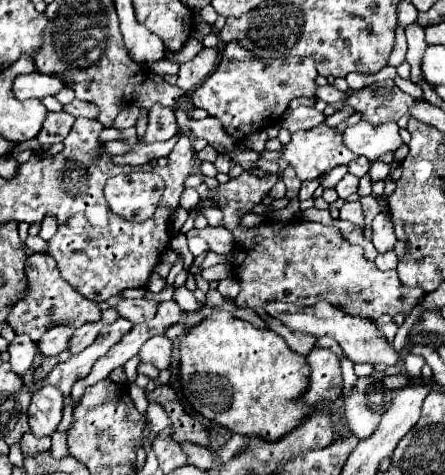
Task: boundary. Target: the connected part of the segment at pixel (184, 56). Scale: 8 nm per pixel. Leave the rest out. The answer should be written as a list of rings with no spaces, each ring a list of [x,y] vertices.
[[[191,37],[183,47],[182,51],[178,51],[177,53],[173,54],[173,57],[167,60],[182,65],[182,63],[186,63],[190,61],[190,59],[193,59],[201,49],[201,42]]]

